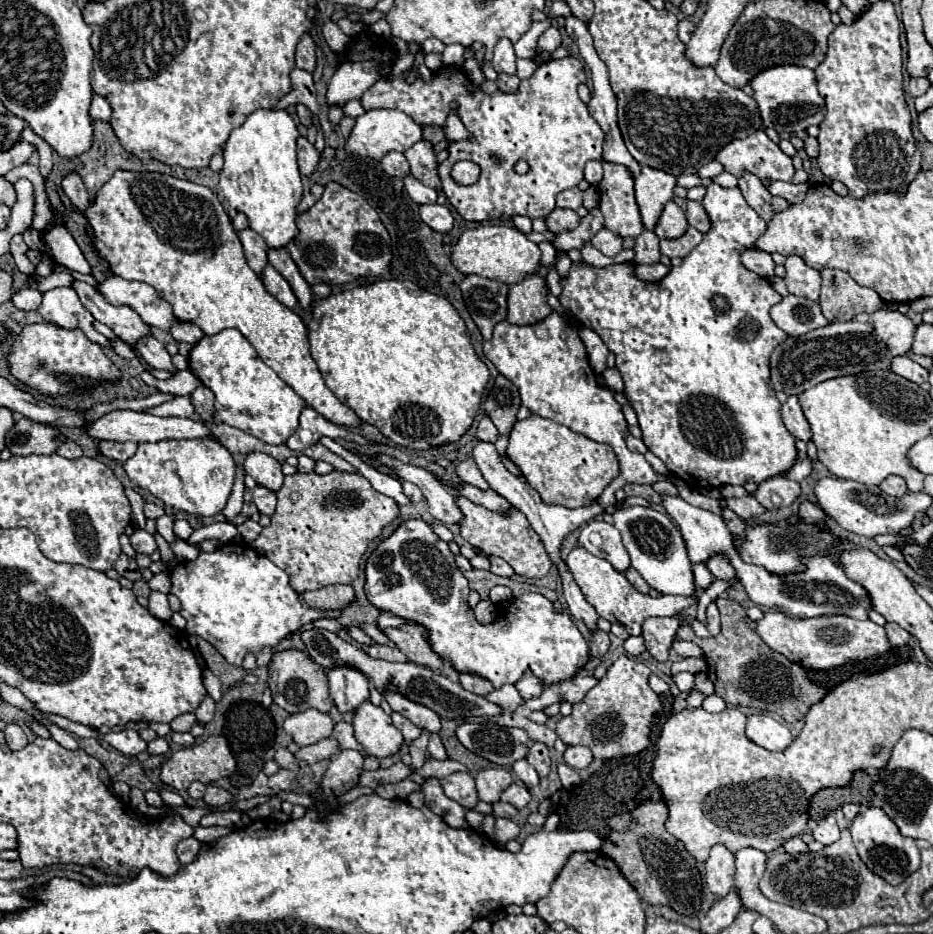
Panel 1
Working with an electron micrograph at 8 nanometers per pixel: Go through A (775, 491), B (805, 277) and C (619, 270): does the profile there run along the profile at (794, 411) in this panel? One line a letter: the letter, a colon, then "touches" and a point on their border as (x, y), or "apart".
A: apart
B: apart
C: touches (784, 423)

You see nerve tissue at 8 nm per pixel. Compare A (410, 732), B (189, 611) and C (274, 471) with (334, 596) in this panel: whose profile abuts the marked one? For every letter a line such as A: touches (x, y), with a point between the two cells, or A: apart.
A: apart
B: touches (315, 608)
C: apart

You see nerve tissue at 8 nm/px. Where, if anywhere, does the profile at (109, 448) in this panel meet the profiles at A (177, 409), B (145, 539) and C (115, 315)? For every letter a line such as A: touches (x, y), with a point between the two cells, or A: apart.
A: apart
B: apart
C: apart

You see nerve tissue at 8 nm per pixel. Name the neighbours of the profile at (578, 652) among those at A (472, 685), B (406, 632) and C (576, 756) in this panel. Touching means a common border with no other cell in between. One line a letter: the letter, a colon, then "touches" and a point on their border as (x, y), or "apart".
A: touches (479, 676)
B: touches (428, 643)
C: apart

